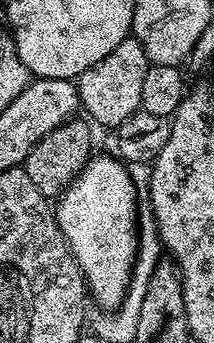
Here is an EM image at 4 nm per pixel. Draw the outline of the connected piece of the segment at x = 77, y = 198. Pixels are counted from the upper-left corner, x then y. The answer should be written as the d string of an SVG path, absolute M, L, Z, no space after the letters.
M97 153L89 157L68 189L59 195L54 206L56 223L64 237L64 243L70 248L74 260L84 277L87 293L105 310L113 310L120 306L121 300L128 290L132 279L132 265L136 263L136 247L138 245L138 189L132 182L129 167L119 157L111 158L108 154Z

